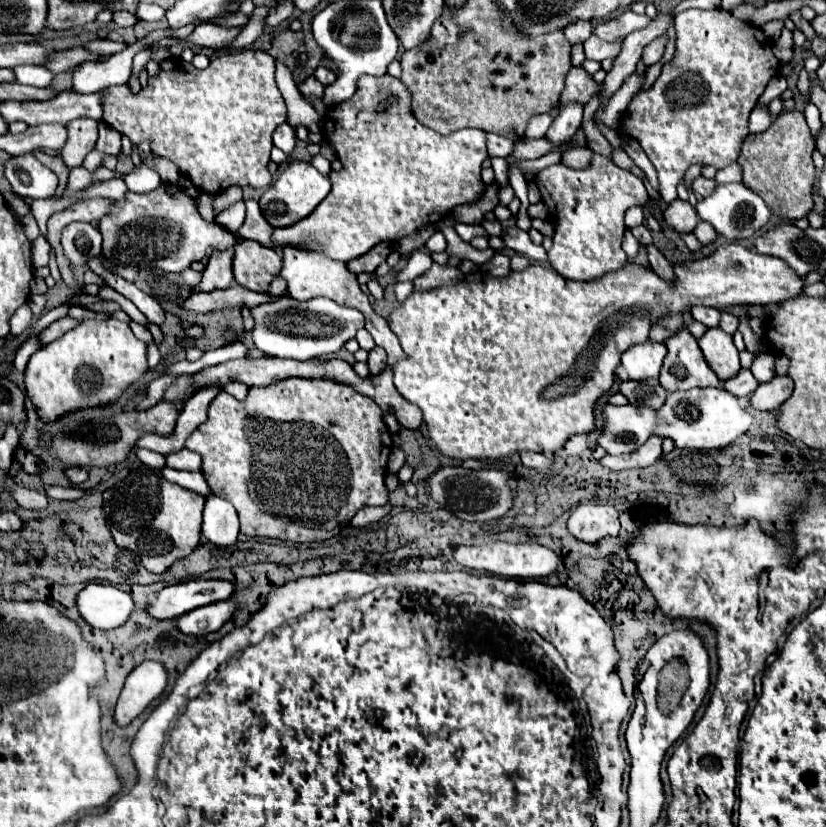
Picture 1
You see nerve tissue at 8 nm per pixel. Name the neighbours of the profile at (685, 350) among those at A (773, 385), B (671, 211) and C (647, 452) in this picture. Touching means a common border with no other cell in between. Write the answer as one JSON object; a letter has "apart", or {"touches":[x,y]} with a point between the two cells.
{"A":"apart","B":"apart","C":"apart"}

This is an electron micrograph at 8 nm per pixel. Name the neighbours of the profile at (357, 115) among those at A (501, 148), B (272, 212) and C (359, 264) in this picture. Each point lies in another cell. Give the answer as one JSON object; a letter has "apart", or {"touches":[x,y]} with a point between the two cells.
{"A":{"touches":[486,145]},"B":{"touches":[314,208]},"C":{"touches":[368,250]}}

